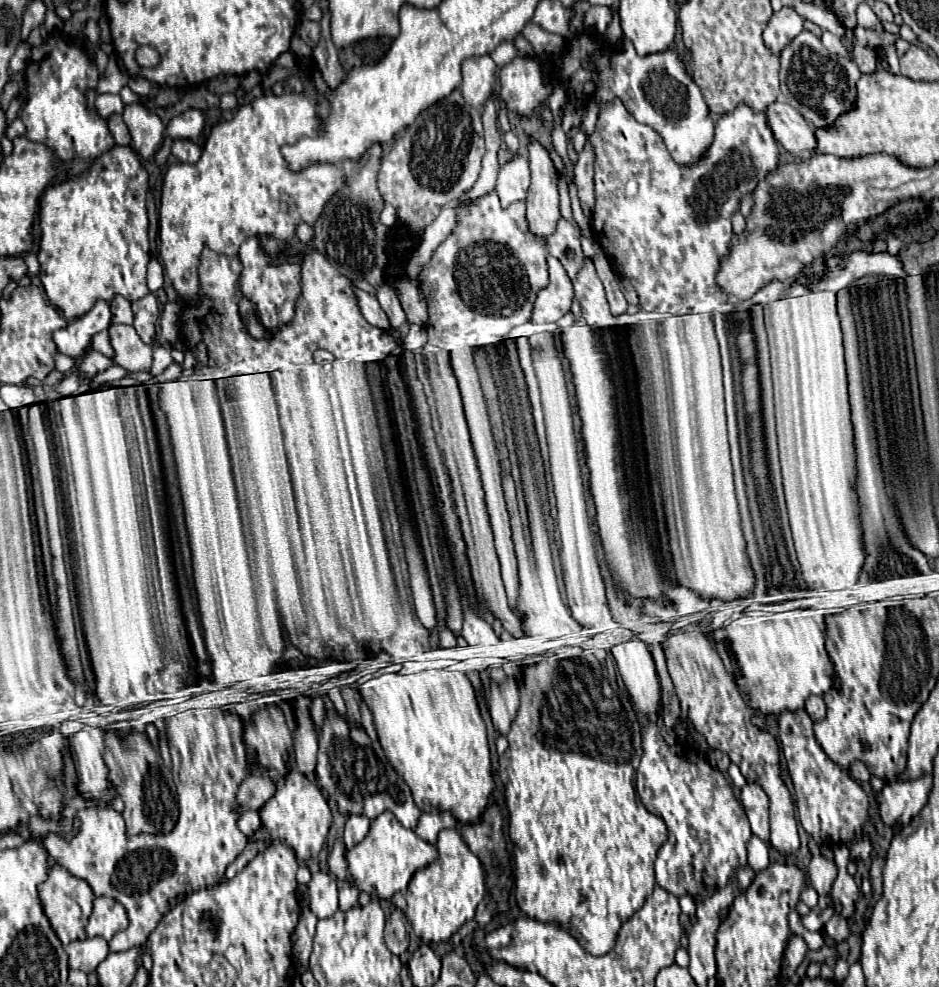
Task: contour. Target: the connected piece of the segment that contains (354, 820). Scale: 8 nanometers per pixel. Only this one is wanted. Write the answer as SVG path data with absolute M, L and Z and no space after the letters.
M350 815L348 821L346 821L346 827L344 827L344 843L346 843L346 849L352 849L356 843L360 843L366 837L368 827L370 827L370 819L368 817Z

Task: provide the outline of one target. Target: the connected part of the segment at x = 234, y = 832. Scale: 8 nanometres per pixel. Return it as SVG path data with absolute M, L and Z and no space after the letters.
M190 709L184 713L178 713L170 719L166 719L166 737L168 737L168 747L172 755L172 775L174 783L178 789L178 805L180 805L180 815L178 823L170 833L140 833L140 835L128 835L124 827L124 819L120 813L116 813L110 807L90 807L90 809L80 809L76 813L80 827L78 833L70 839L64 841L56 833L44 835L44 845L48 853L66 867L72 875L84 879L96 895L106 895L116 901L120 901L126 911L130 925L126 931L120 931L112 937L110 941L110 951L126 951L134 945L140 945L142 941L148 941L148 935L156 929L158 921L170 911L170 901L176 897L186 895L186 887L190 889L200 889L206 887L206 877L210 881L210 887L222 883L226 879L226 869L230 863L236 861L236 857L244 851L248 837L238 829L238 819L242 813L238 811L236 803L236 793L238 787L246 777L252 775L256 767L256 753L242 741L242 729L244 721L226 709Z

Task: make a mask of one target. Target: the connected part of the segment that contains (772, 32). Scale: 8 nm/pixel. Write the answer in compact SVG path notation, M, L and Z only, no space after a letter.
M784 7L778 13L774 13L768 21L768 27L764 29L764 41L774 53L780 53L800 31L802 17L798 17L794 9Z

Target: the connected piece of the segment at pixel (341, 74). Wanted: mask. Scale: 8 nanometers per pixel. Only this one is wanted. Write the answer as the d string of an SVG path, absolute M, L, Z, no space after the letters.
M324 13L320 25L322 25L322 41L314 49L314 57L316 57L318 69L328 85L328 89L336 89L346 79L346 71L342 69L342 65L338 61L338 49L334 47L332 39L330 39L330 15L328 13Z

